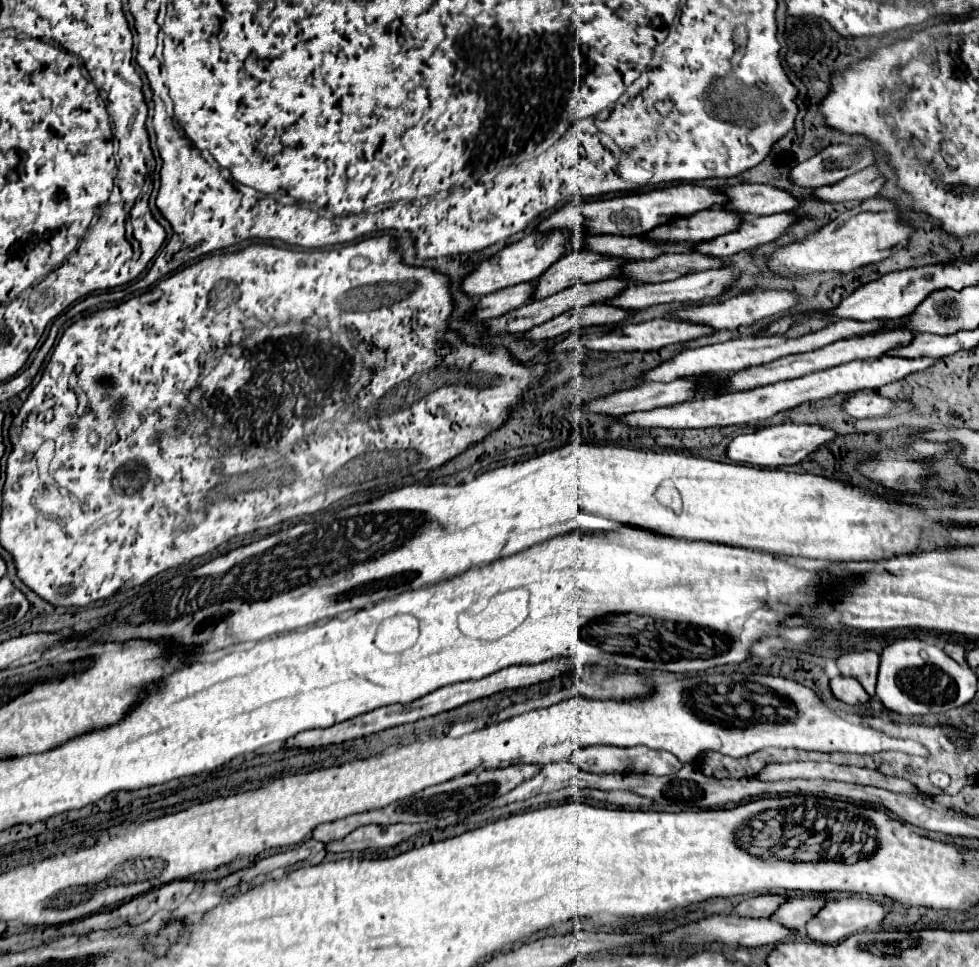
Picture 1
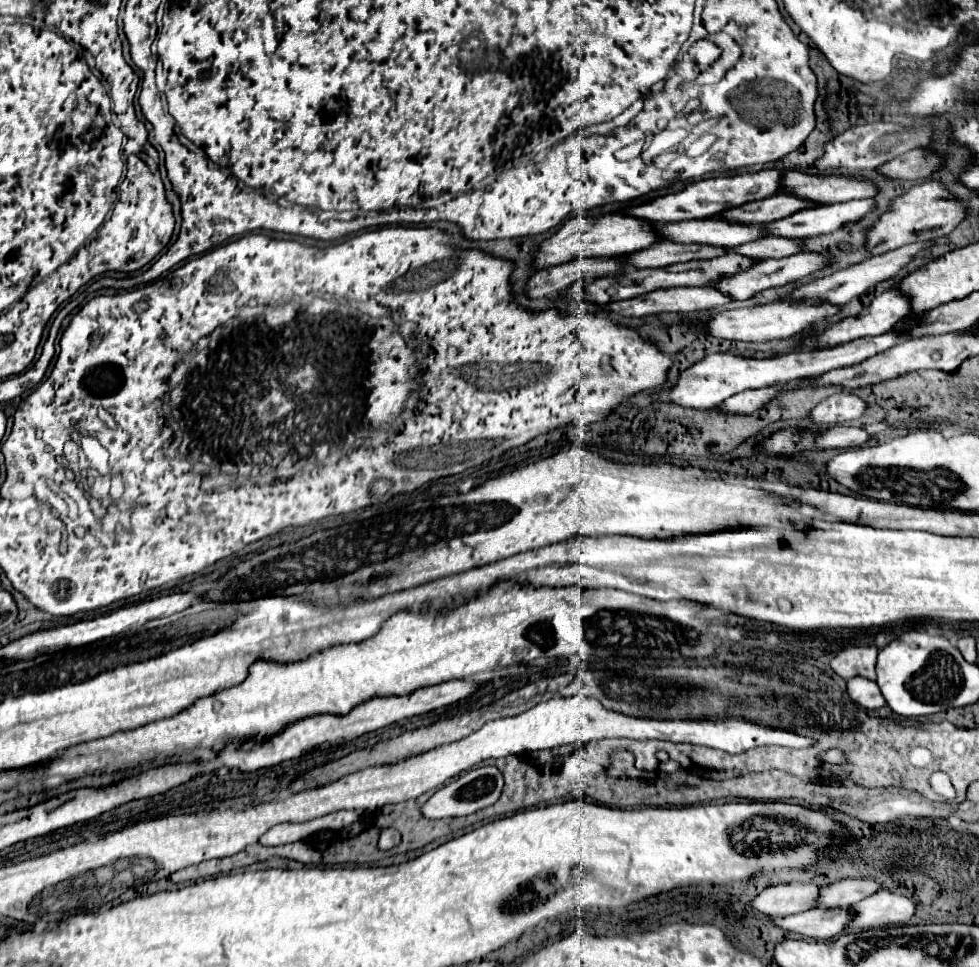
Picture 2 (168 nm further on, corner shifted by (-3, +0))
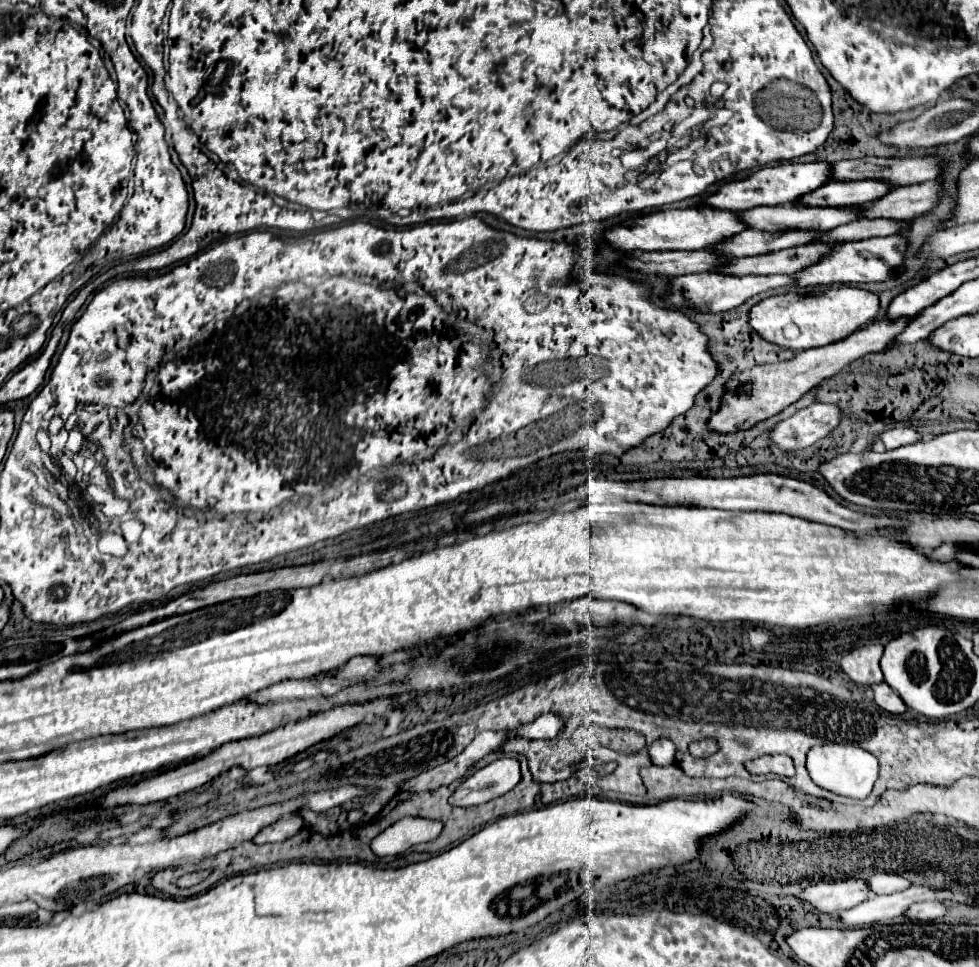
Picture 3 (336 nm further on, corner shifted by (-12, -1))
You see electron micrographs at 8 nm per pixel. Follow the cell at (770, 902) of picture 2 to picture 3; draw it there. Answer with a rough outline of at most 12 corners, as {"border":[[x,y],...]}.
{"border":[[864,880],[808,886],[796,898],[838,914],[866,900]]}

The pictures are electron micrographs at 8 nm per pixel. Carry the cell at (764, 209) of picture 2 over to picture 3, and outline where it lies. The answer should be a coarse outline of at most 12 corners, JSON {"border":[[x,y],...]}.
{"border":[[826,182],[794,204],[812,208],[864,206],[888,184]]}

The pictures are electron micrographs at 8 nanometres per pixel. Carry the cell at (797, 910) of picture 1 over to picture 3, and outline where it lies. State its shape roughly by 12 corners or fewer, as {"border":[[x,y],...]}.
{"border":[[874,874],[866,880],[868,898],[894,894],[910,886],[898,874]]}

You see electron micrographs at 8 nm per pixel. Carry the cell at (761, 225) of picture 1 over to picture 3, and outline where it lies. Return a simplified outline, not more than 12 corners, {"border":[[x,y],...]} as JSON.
{"border":[[936,180],[892,188],[858,218],[912,220],[936,206]]}

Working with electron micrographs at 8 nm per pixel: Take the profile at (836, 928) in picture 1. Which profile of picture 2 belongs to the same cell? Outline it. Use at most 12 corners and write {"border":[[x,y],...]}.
{"border":[[879,891],[853,905],[847,929],[907,925],[917,905]]}

